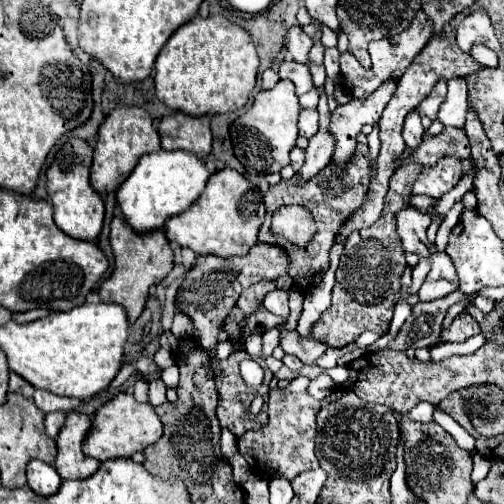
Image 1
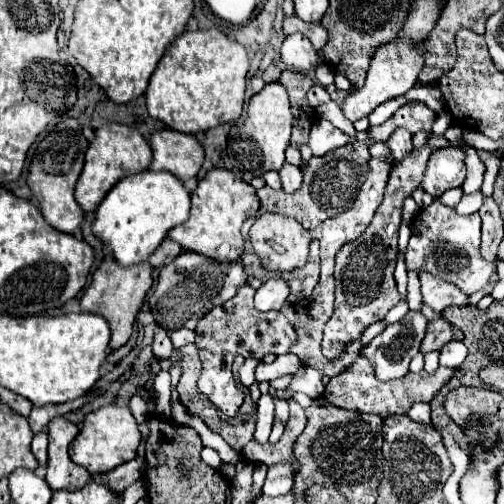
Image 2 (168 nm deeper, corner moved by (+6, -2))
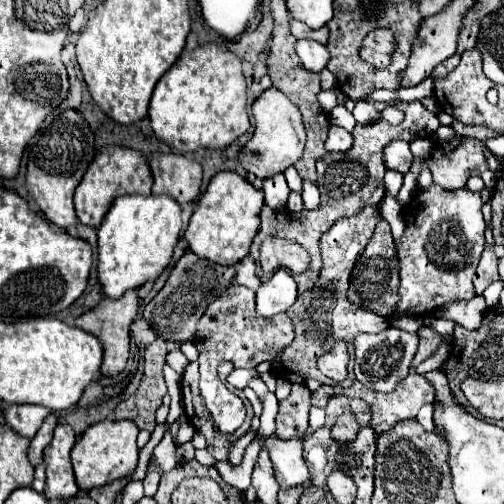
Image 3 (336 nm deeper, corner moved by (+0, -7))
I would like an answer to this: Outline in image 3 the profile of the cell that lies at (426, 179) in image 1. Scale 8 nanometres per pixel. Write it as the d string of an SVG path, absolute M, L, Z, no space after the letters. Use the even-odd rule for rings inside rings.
M453 135L447 141L435 143L427 163L431 165L433 181L453 191L465 187L471 175L487 171L485 157L489 159L489 155L491 151L481 141Z

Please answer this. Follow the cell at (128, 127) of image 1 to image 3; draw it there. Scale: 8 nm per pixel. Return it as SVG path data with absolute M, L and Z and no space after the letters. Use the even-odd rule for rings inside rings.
M107 147L103 149L95 161L89 165L89 171L83 175L81 183L75 189L75 211L83 225L99 229L101 219L109 211L111 203L123 195L151 195L153 175L139 151L125 149L125 147Z

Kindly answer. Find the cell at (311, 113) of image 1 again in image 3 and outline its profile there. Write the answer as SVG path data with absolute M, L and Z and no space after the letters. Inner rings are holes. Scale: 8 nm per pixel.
M309 181L303 183L303 195L301 197L303 197L303 207L305 209L317 209L317 205L321 203L319 189L313 183L309 183Z

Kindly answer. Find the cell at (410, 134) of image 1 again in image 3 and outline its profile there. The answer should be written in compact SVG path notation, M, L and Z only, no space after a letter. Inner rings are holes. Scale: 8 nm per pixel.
M403 141L389 143L385 147L385 151L383 151L383 161L385 161L387 169L399 171L399 173L407 173L409 167L411 167L411 161L413 161L409 143L403 143Z

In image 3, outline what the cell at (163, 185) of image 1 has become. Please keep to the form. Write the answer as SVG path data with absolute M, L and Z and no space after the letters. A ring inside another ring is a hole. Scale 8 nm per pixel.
M123 195L113 205L111 211L103 217L103 223L97 231L99 235L99 261L97 261L97 279L105 297L119 299L125 291L137 289L147 281L155 281L173 257L173 249L179 241L181 207L177 207L171 197L157 195Z

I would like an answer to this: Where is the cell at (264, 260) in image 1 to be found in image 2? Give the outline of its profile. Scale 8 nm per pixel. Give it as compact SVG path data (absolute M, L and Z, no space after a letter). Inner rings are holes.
M181 252L173 262L163 266L159 274L159 284L149 298L149 306L155 314L155 320L165 330L175 328L189 328L195 330L197 322L211 312L213 308L221 306L229 298L233 298L239 286L245 286L249 280L245 266L241 260L235 262L217 262L197 252Z

